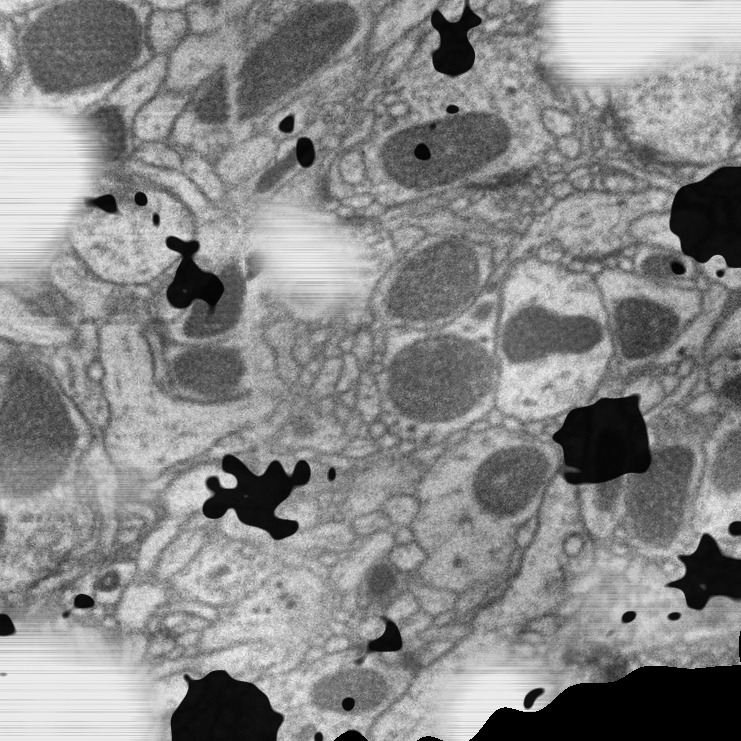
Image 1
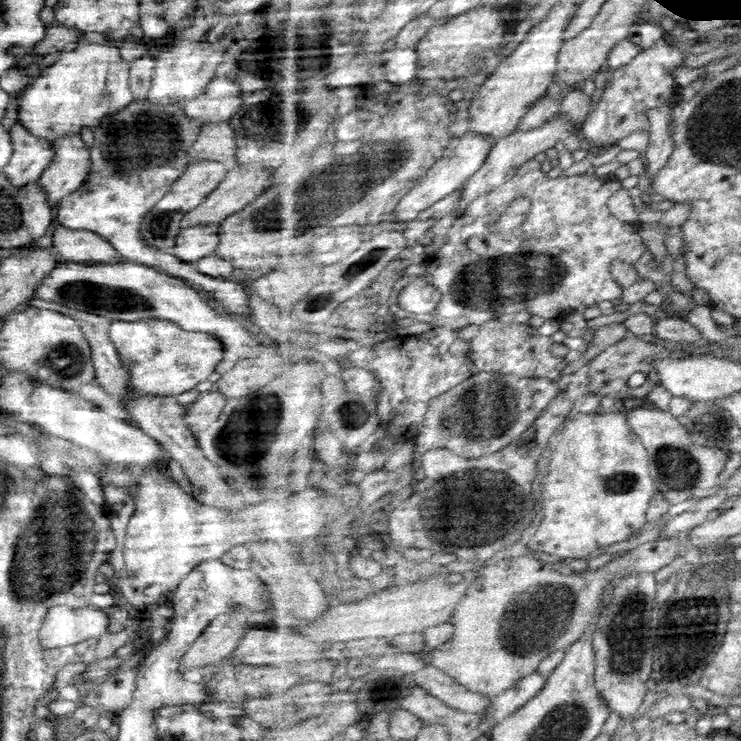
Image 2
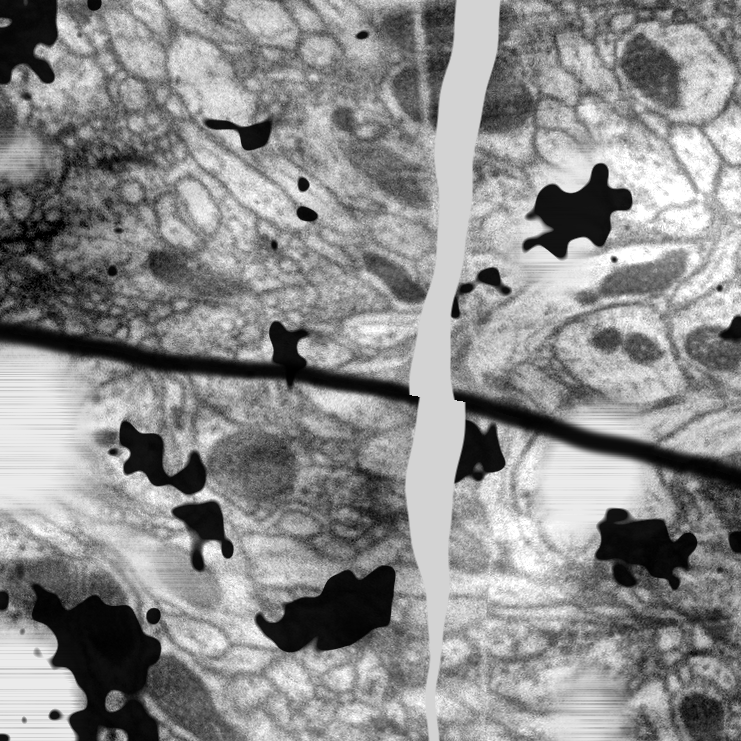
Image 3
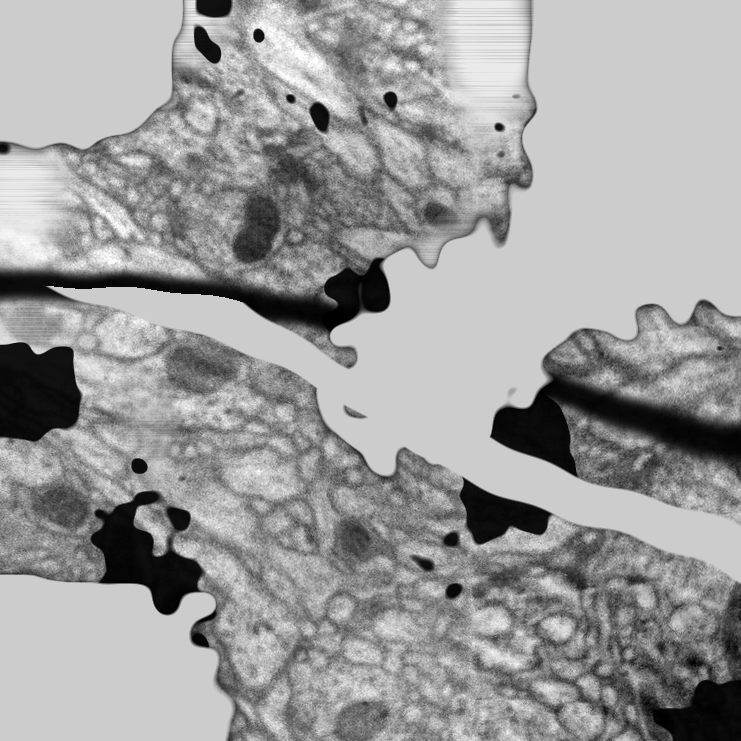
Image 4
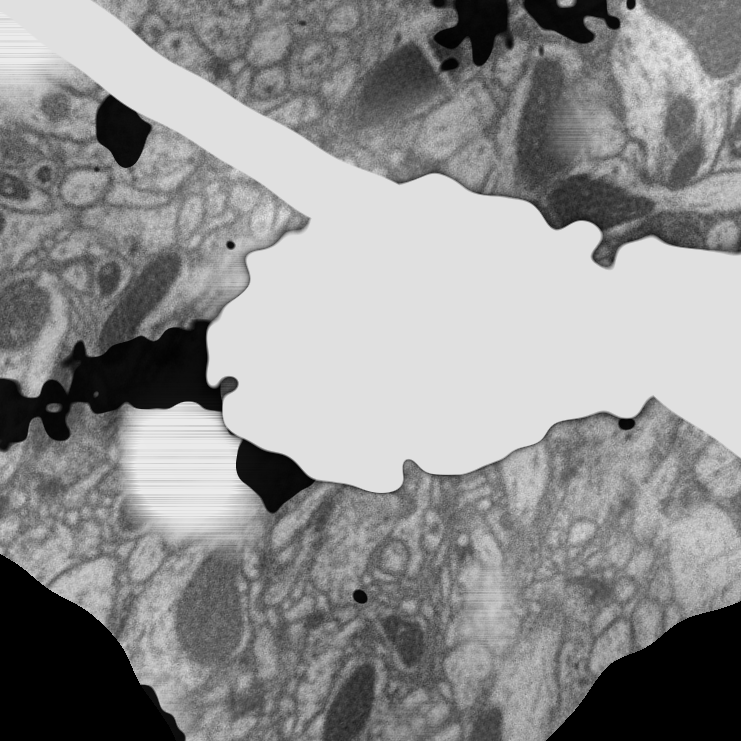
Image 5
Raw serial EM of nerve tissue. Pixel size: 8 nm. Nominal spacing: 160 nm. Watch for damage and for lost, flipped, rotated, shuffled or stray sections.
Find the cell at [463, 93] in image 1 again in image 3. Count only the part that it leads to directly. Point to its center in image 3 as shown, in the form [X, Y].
[99, 237]

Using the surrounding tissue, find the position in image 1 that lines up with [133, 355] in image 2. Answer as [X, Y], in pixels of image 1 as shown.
[91, 258]

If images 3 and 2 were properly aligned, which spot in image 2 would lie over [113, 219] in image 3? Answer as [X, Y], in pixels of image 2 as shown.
[607, 227]

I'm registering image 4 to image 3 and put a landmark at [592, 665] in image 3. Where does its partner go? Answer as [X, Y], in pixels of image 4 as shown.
[561, 616]

